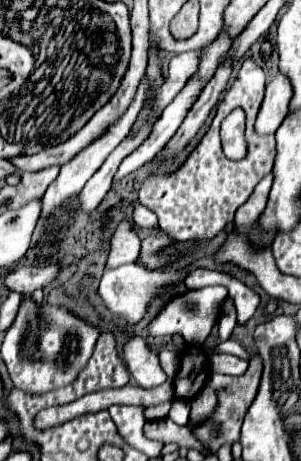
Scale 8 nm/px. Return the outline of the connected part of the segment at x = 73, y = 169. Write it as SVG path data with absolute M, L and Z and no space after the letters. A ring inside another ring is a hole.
M143 78L143 82L141 82L141 86L139 86L139 90L137 90L137 96L135 96L135 100L131 102L131 106L129 106L129 110L119 118L119 122L117 124L113 124L101 138L97 138L93 144L89 144L89 148L85 148L85 150L81 150L73 160L69 160L67 164L63 164L61 166L61 172L59 172L59 176L57 176L57 180L53 180L53 184L47 188L47 192L45 192L45 196L41 198L41 216L39 218L45 218L45 216L51 216L51 212L53 212L53 208L61 208L61 204L65 204L65 200L69 200L71 196L75 196L75 194L79 194L81 192L81 188L85 186L85 182L101 168L101 164L105 162L105 158L117 148L117 144L121 144L123 140L125 140L125 136L129 134L129 130L131 130L131 126L133 126L133 122L135 122L135 118L137 118L137 114L139 114L139 110L141 110L141 106L143 106L143 102L145 102L145 98L147 98L147 88L149 88L149 84L147 84L147 78Z

